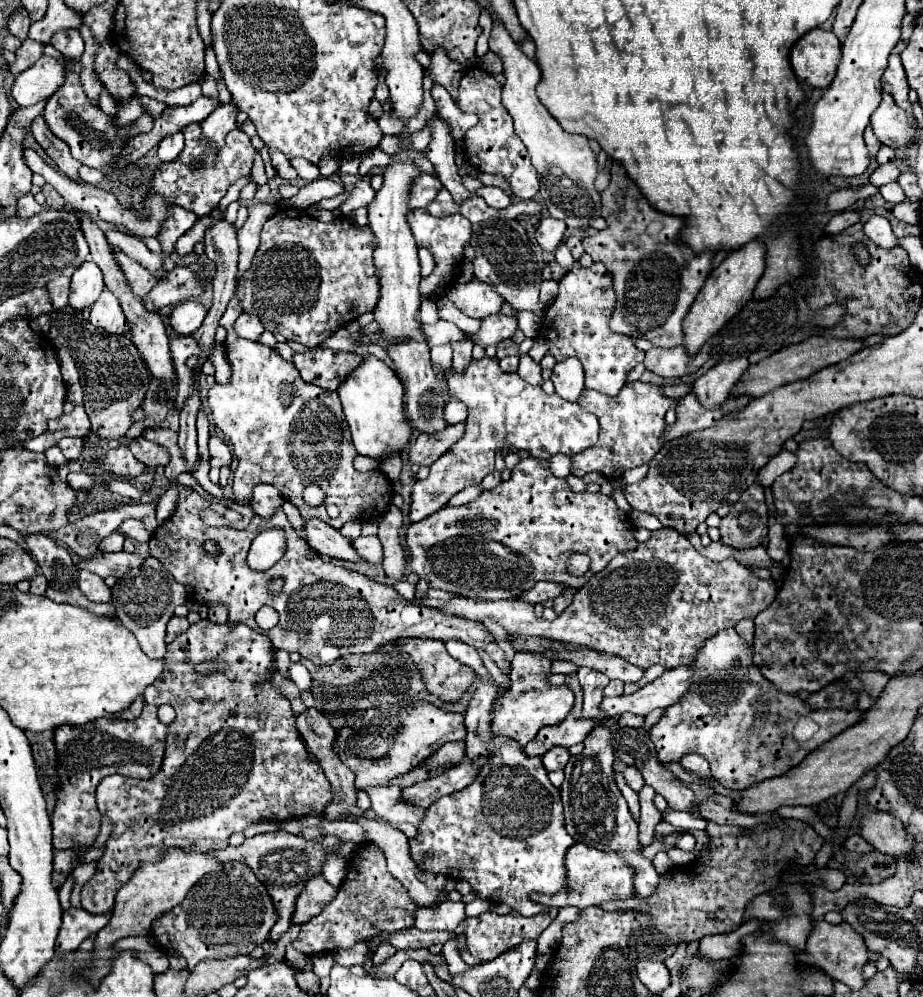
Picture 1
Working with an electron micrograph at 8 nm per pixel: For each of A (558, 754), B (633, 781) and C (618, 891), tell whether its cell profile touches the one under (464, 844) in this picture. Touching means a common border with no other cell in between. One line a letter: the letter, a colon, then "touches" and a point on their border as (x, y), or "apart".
A: touches (544, 766)
B: apart
C: touches (556, 893)

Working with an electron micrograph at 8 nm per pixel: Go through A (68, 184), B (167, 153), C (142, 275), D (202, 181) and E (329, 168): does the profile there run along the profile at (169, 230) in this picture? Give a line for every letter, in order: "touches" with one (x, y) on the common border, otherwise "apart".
A: touches (164, 221)
B: apart
C: apart
D: touches (185, 209)
E: apart

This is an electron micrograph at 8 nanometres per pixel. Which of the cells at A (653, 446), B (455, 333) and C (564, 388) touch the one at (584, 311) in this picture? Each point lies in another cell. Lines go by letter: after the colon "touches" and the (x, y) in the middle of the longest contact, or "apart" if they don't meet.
A: touches (605, 393)
B: apart
C: touches (581, 365)

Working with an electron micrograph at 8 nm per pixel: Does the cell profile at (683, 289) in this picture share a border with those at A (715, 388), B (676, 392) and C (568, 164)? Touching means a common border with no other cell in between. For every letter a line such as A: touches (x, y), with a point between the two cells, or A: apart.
A: apart
B: apart
C: touches (601, 204)

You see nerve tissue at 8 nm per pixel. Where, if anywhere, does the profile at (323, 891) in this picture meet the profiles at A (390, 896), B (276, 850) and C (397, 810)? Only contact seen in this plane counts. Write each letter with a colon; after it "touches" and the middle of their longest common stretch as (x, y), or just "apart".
A: touches (322, 909)
B: touches (299, 894)
C: apart

